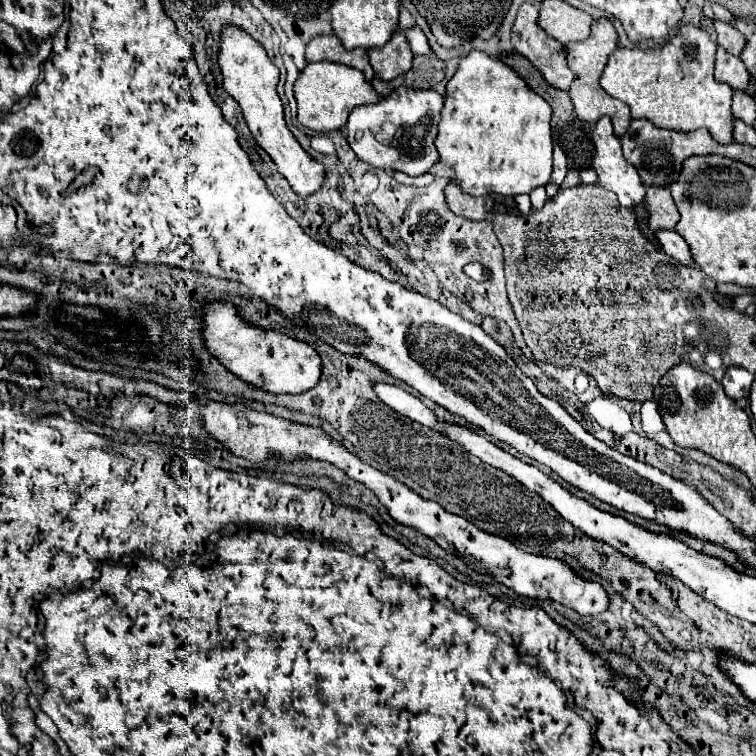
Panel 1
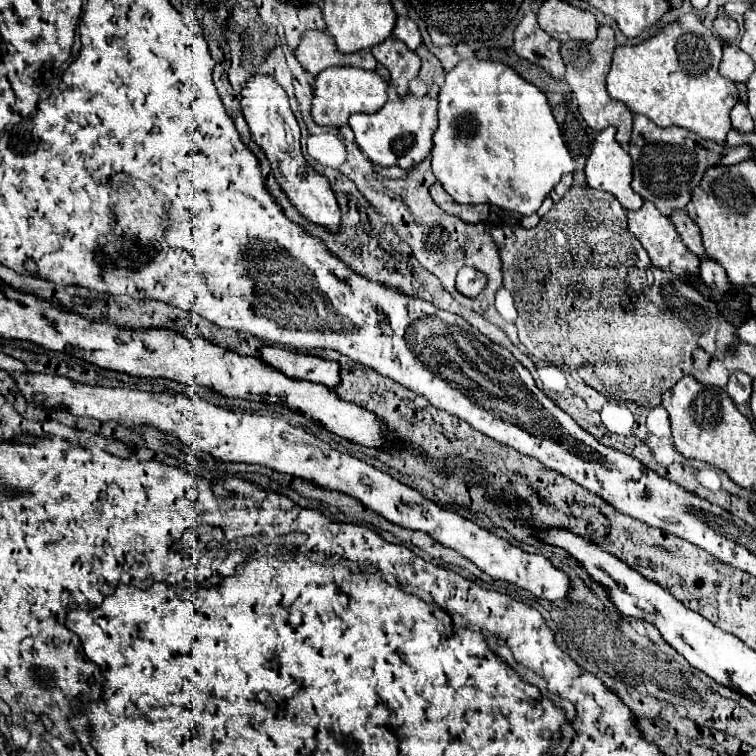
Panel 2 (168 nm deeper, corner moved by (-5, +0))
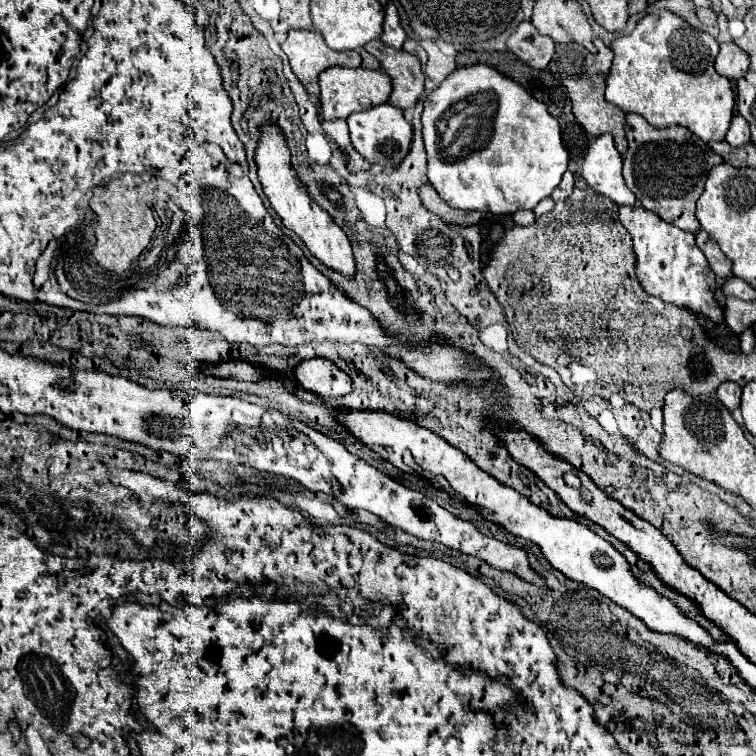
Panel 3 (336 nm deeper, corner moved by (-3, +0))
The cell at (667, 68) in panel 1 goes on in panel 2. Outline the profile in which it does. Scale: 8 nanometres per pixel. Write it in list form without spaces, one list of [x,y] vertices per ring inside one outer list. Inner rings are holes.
[[[683,14],[653,38],[635,46],[615,48],[607,92],[633,114],[643,114],[661,128],[681,126],[705,140],[725,144],[725,136],[731,130],[729,112],[739,102],[739,90],[717,72],[721,48],[721,40],[695,14]],[[677,52],[681,52],[681,64]]]

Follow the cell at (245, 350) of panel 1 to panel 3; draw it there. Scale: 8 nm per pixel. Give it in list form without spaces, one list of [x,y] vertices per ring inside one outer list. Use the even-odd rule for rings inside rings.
[[[311,358],[295,366],[295,378],[301,388],[317,392],[321,398],[337,398],[351,392],[351,378],[331,360]]]

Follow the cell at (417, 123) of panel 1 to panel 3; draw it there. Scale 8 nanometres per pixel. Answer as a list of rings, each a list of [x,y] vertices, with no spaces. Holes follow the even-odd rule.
[[[389,102],[351,114],[347,118],[347,124],[349,124],[353,148],[371,164],[377,164],[383,168],[395,168],[409,154],[409,146],[413,140],[413,126],[405,120],[403,110],[391,106]]]

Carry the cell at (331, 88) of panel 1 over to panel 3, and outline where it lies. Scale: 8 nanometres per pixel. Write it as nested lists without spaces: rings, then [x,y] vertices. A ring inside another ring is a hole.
[[[333,66],[321,72],[319,76],[321,86],[321,116],[325,120],[333,118],[347,118],[357,110],[367,110],[377,104],[389,100],[391,94],[391,78],[381,70],[365,70],[365,68],[343,68]]]

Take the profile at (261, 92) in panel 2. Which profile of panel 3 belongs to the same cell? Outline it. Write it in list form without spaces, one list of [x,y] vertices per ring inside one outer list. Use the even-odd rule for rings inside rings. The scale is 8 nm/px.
[[[273,122],[261,124],[261,140],[257,140],[255,162],[257,162],[259,180],[263,184],[263,192],[269,198],[275,212],[281,216],[283,226],[293,230],[305,242],[309,252],[315,258],[319,258],[325,266],[339,270],[345,276],[353,274],[355,260],[353,260],[353,252],[351,252],[351,242],[349,242],[347,234],[335,224],[335,220],[307,194],[304,188],[299,186],[295,170],[291,167],[287,138],[279,124],[273,124]]]

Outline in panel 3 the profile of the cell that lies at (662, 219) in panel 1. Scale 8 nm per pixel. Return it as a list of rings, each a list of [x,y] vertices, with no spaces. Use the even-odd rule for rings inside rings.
[[[703,230],[695,234],[695,244],[697,244],[697,248],[705,254],[711,270],[713,270],[719,278],[729,278],[729,276],[731,276],[731,262],[725,260],[725,256],[723,256],[723,252],[719,250],[719,246],[717,246],[713,240],[709,240],[709,236],[707,236]]]

